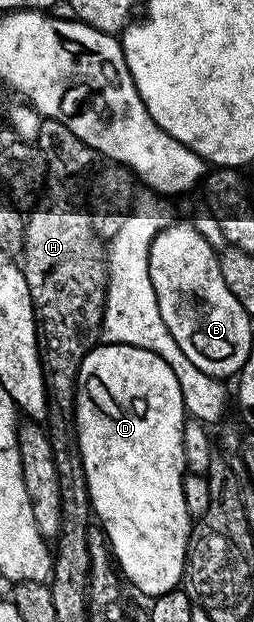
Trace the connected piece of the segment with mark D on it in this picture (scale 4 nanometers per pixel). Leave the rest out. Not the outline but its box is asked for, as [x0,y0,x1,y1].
[75,342,193,600]

